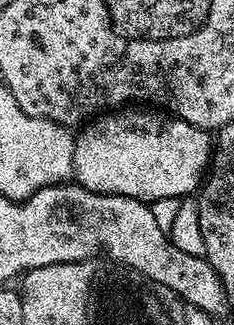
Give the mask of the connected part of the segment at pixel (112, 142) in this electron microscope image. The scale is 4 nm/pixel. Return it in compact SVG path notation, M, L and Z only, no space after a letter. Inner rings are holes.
M131 109L108 110L92 118L82 128L84 131L75 135L74 182L102 195L124 195L144 201L190 196L209 166L212 136L189 125L189 121L155 109L127 110Z

